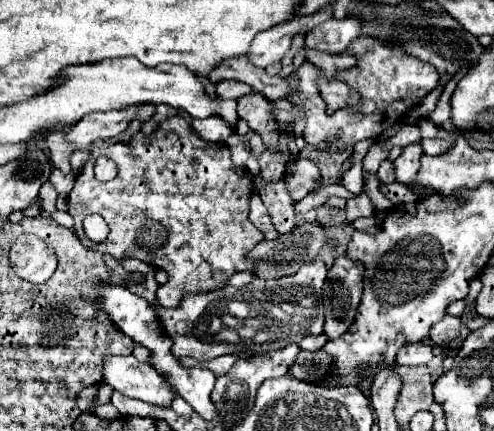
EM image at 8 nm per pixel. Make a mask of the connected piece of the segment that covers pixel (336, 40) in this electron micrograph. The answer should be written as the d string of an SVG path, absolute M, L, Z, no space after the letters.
M343 18L343 20L325 20L323 24L319 24L319 28L311 30L305 34L305 48L315 48L321 52L331 52L331 54L339 54L343 52L351 40L355 40L359 36L361 24L359 20L353 18Z

